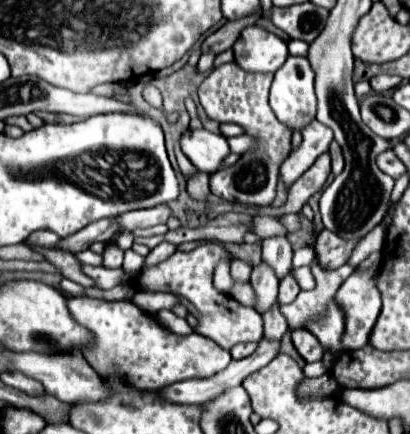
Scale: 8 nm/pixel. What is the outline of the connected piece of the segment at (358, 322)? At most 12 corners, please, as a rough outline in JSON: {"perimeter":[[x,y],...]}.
{"perimeter":[[377,266],[353,272],[335,294],[345,350],[363,348],[379,318]]}

